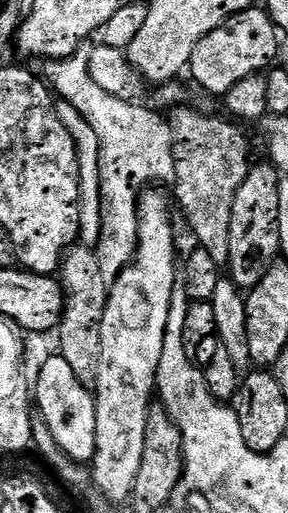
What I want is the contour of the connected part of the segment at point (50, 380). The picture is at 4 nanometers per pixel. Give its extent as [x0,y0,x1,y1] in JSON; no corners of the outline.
[35,354,97,462]

